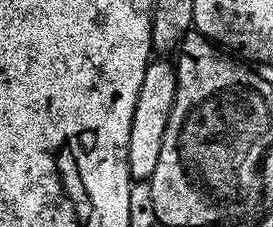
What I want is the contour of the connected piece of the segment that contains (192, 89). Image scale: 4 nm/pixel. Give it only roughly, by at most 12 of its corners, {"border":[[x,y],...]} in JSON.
{"border":[[195,28],[174,54],[176,91],[162,150],[176,150],[192,102],[253,67]]}

